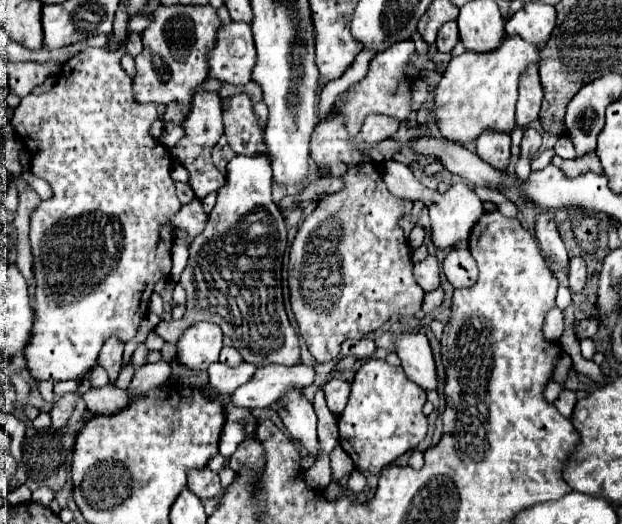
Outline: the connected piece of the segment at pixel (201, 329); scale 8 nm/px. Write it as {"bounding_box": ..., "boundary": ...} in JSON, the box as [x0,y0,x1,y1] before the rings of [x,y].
{"bounding_box":[177,323,223,369],"boundary":[[[195,323],[191,325],[179,339],[177,343],[177,355],[179,361],[191,369],[207,369],[209,363],[215,363],[219,359],[219,351],[223,349],[223,331],[219,325],[215,323]]]}

